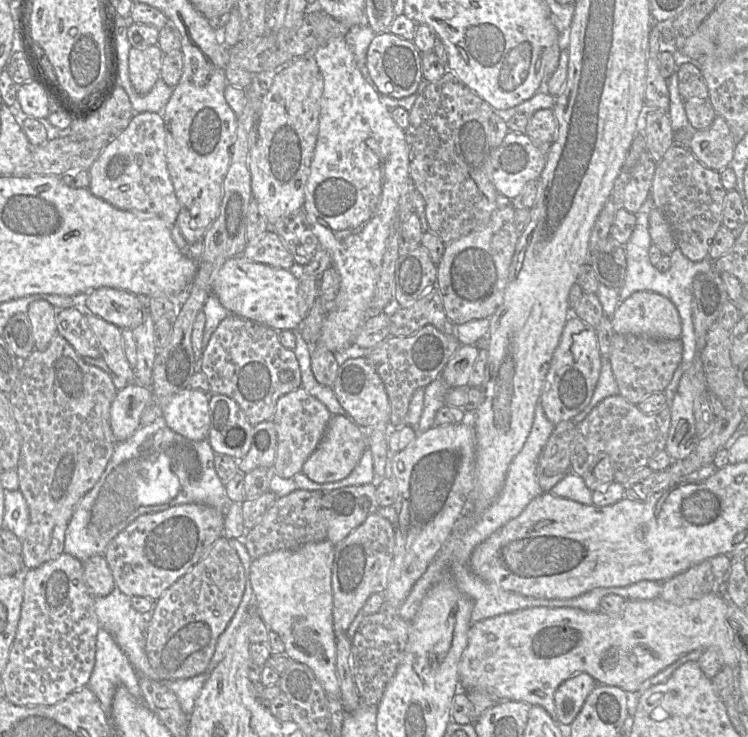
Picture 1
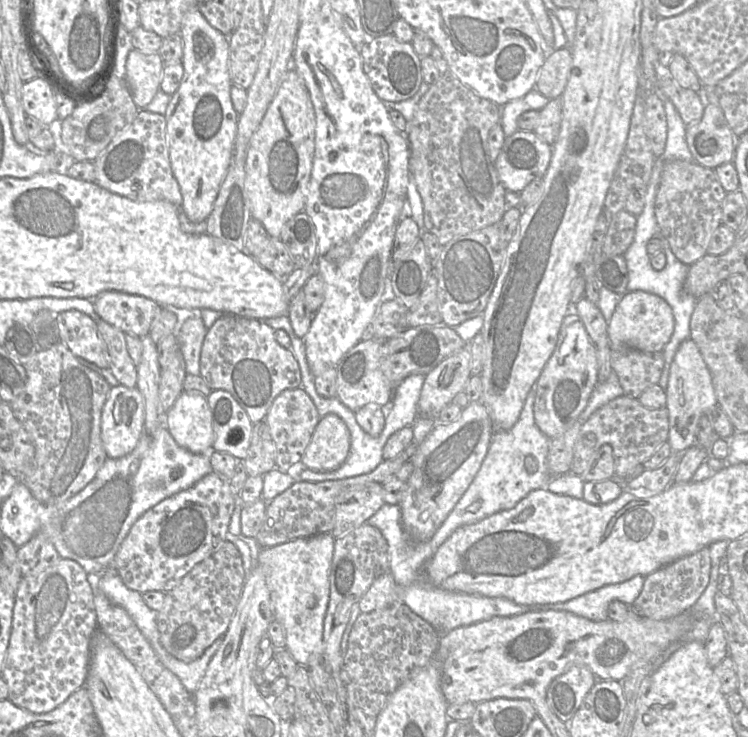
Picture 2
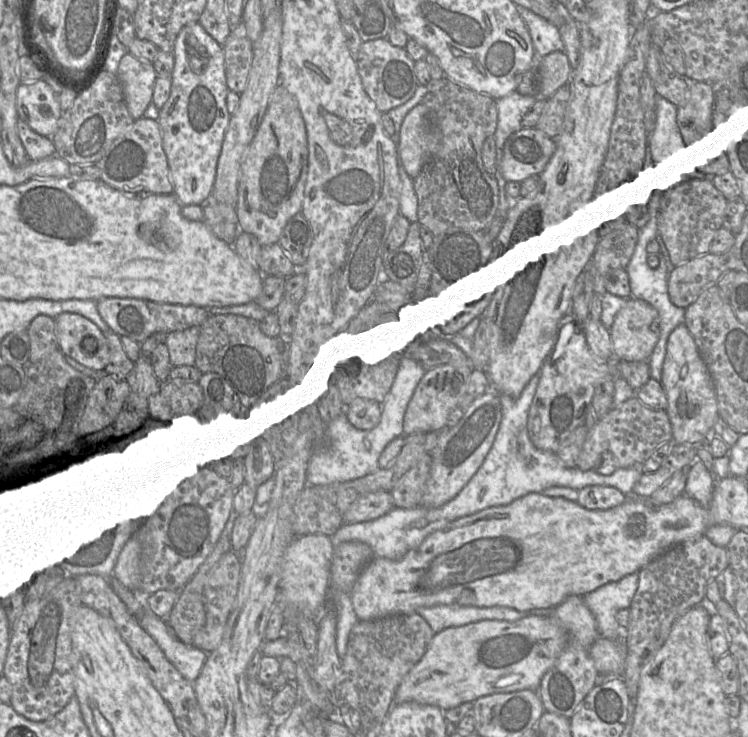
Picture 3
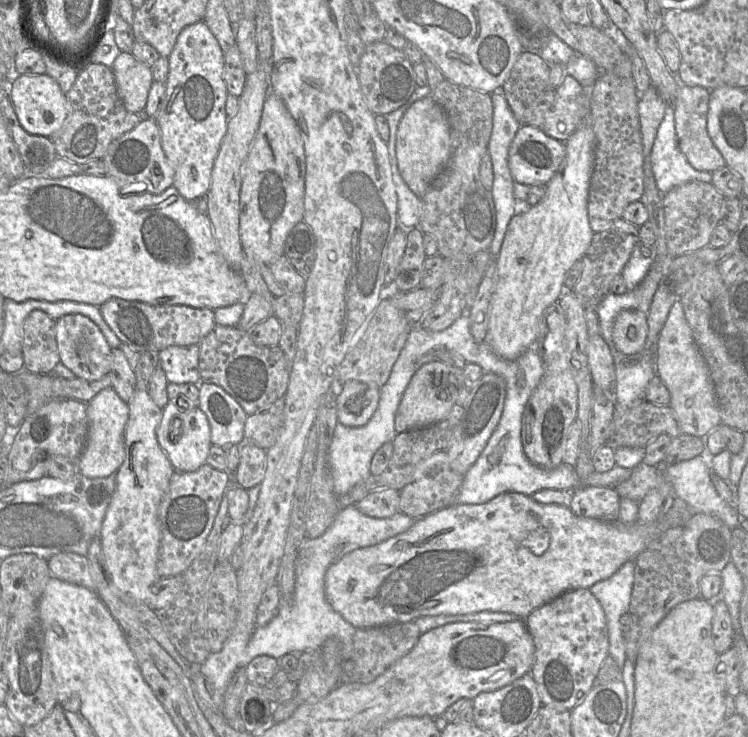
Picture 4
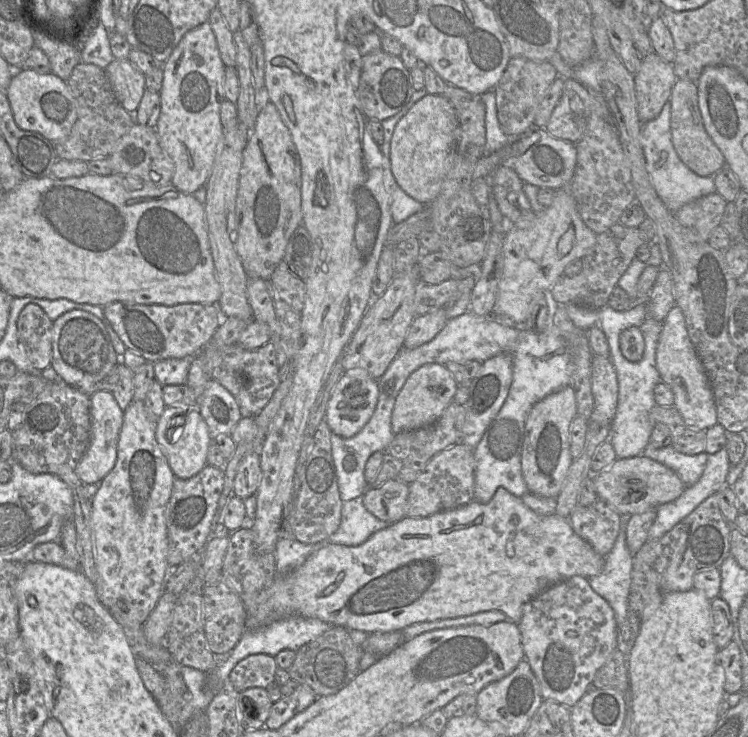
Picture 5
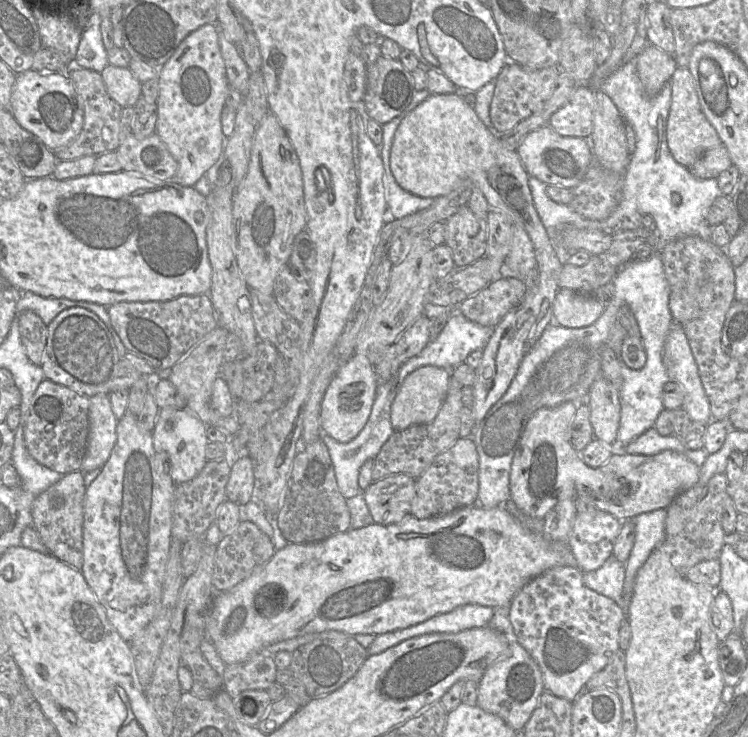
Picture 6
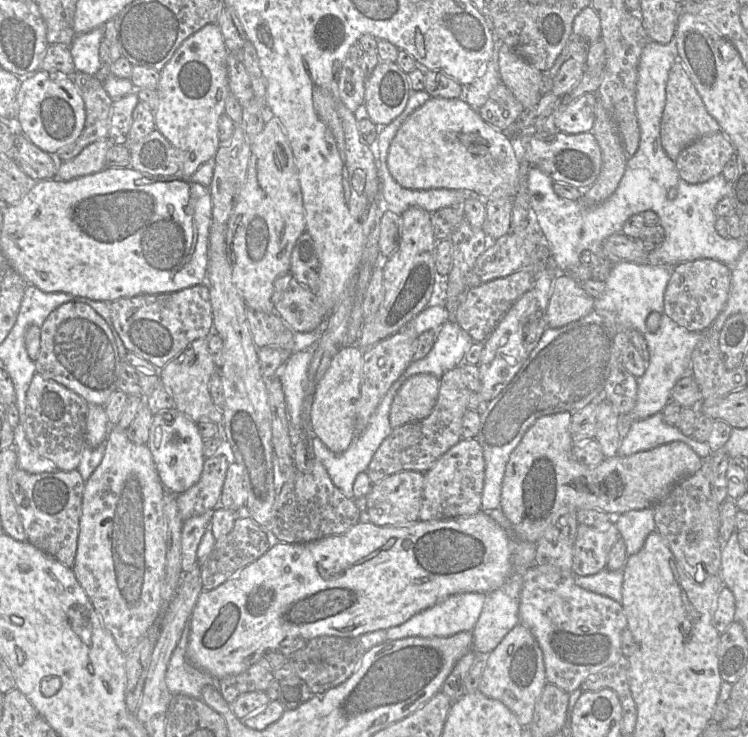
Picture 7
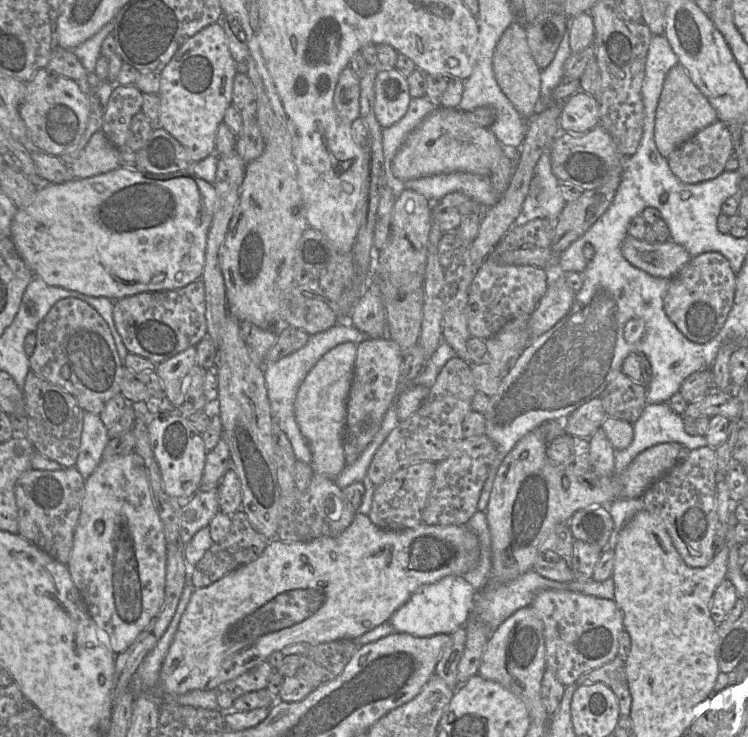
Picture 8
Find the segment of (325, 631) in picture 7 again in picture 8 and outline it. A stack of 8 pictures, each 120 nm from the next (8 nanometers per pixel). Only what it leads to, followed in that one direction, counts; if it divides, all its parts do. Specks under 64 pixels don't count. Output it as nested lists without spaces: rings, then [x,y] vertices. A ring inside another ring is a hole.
[[[359,512],[350,526],[336,537],[292,543],[272,539],[256,560],[207,587],[193,591],[163,661],[158,690],[154,693],[182,695],[193,690],[216,690],[287,646],[355,640],[389,621],[393,613],[421,587],[448,575],[464,576],[475,566],[478,557],[478,539],[467,525],[421,523],[414,528],[391,531],[375,526],[368,515]]]

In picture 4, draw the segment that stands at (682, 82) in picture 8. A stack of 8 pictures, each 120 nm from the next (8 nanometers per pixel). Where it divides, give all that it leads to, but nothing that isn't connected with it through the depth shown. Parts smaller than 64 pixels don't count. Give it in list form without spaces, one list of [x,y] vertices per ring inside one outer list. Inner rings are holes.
[[[682,84],[674,101],[675,128],[680,150],[691,166],[698,171],[714,171],[726,166],[726,161],[712,142],[707,130],[710,90],[701,86]]]

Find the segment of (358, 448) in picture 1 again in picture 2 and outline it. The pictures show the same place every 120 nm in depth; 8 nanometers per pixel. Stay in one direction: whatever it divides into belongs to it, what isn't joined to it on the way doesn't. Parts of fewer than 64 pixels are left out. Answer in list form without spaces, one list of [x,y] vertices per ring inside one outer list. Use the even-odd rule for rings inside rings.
[[[336,414],[321,418],[311,442],[302,457],[302,467],[329,472],[338,469],[347,459],[351,446],[350,431]]]

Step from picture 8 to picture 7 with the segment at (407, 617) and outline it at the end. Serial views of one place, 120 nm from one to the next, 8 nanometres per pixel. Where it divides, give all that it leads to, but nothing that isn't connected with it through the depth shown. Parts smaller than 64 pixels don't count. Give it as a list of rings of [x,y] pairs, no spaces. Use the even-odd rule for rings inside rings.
[[[469,592],[455,594],[425,609],[401,625],[387,630],[377,630],[359,636],[358,640],[365,650],[386,641],[407,637],[449,637],[460,632],[471,632],[480,616],[487,594]]]

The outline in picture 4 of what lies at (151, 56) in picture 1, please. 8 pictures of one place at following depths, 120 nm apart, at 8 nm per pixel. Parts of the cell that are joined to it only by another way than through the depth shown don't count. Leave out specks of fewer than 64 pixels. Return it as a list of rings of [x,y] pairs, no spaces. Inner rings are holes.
[[[121,52],[111,69],[117,94],[125,109],[132,114],[144,114],[153,82],[150,67],[138,61],[131,52]]]

